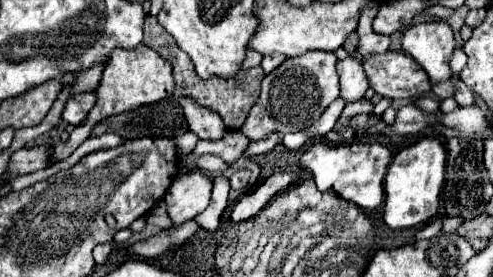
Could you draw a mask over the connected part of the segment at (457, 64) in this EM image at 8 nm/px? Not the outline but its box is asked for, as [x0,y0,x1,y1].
[450,48,467,74]

